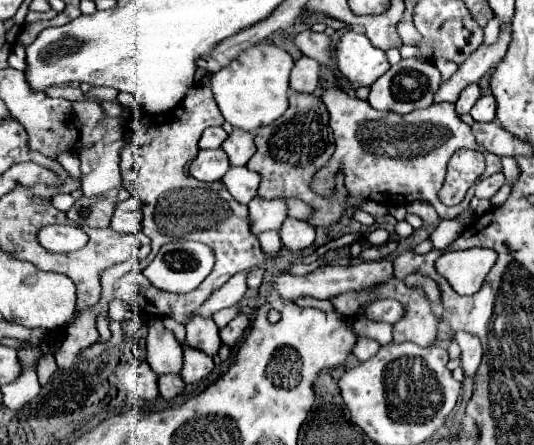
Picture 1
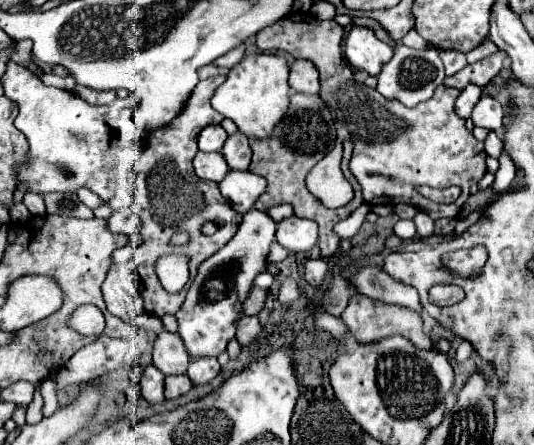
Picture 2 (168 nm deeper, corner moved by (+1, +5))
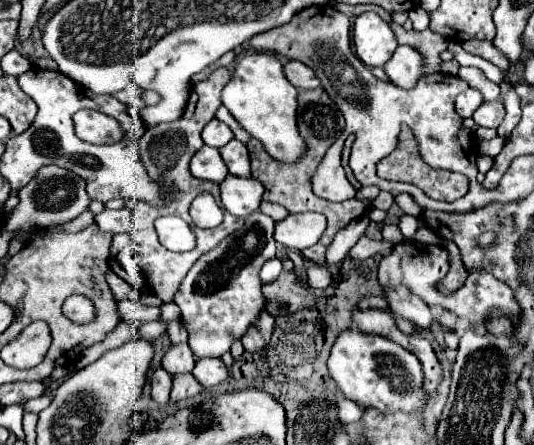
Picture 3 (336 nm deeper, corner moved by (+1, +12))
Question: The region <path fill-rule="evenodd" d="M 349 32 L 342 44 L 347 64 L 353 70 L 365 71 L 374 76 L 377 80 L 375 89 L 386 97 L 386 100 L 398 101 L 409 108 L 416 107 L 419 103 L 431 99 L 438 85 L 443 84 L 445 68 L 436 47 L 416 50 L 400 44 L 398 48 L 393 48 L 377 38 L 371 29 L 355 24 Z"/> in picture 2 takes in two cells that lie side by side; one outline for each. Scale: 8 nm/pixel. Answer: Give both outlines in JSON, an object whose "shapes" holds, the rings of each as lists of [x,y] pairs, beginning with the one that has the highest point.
{"shapes":[[[[355,24],[343,40],[343,56],[350,68],[365,71],[376,78],[385,63],[394,56],[395,48],[384,43],[367,27]]],[[[400,44],[395,48],[392,59],[383,65],[375,79],[376,91],[386,97],[386,100],[395,100],[411,108],[431,99],[438,85],[444,82],[445,68],[440,60],[439,49],[436,47],[429,46],[424,50],[416,50]]]]}

